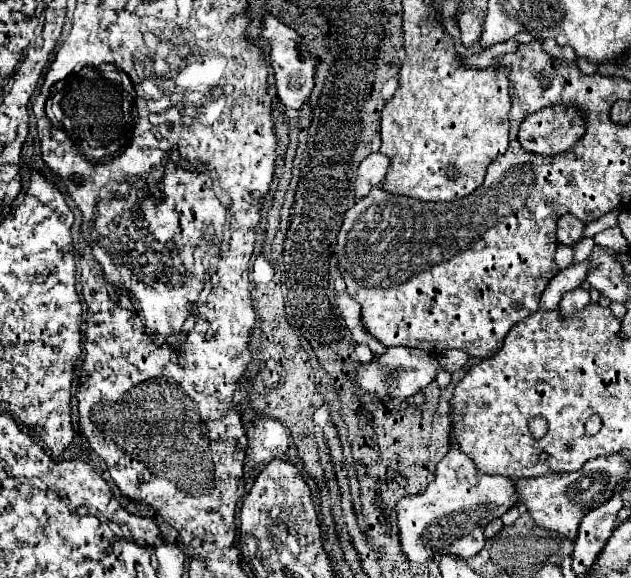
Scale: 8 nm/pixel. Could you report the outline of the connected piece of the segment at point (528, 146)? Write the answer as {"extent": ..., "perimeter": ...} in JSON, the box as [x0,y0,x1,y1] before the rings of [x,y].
{"extent":[519,104,585,156],"perimeter":[[[555,104],[555,106],[547,106],[541,108],[539,112],[533,112],[531,116],[527,116],[521,122],[521,130],[519,130],[519,144],[523,146],[525,152],[533,152],[533,154],[541,154],[541,156],[553,156],[553,154],[561,154],[565,150],[569,150],[585,132],[585,118],[583,112],[573,106],[573,104]]]}

